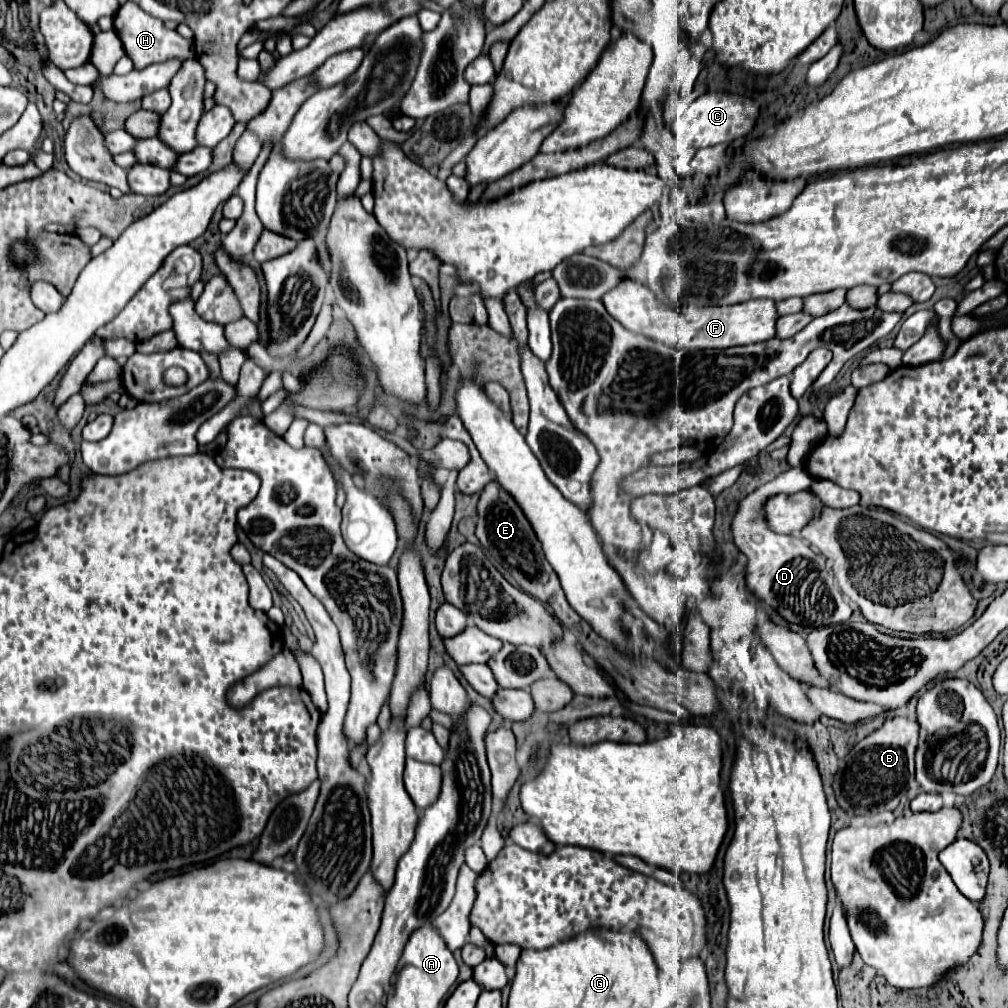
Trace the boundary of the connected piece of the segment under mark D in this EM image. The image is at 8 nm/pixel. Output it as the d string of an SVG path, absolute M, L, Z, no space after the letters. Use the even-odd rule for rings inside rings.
M792 467L774 480L757 488L739 501L735 517L731 521L733 541L747 557L747 587L749 591L773 607L787 623L803 627L829 627L845 623L851 617L851 607L839 587L833 573L817 569L817 555L801 539L791 535L779 535L769 529L763 516L763 506L768 498L784 493L794 494L806 490L813 479L803 467Z

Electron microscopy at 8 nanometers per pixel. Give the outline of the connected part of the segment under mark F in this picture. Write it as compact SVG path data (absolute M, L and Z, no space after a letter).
M631 279L621 281L601 299L607 311L629 331L655 339L675 349L727 349L735 345L751 345L775 337L777 303L771 299L751 299L729 307L687 307L687 317L663 305L647 287Z

